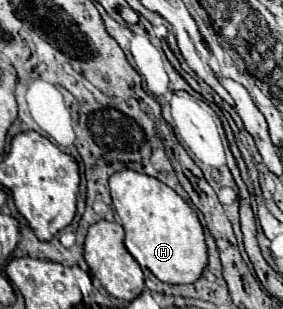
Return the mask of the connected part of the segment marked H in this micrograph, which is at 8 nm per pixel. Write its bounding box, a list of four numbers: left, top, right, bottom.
[109,169,205,285]

